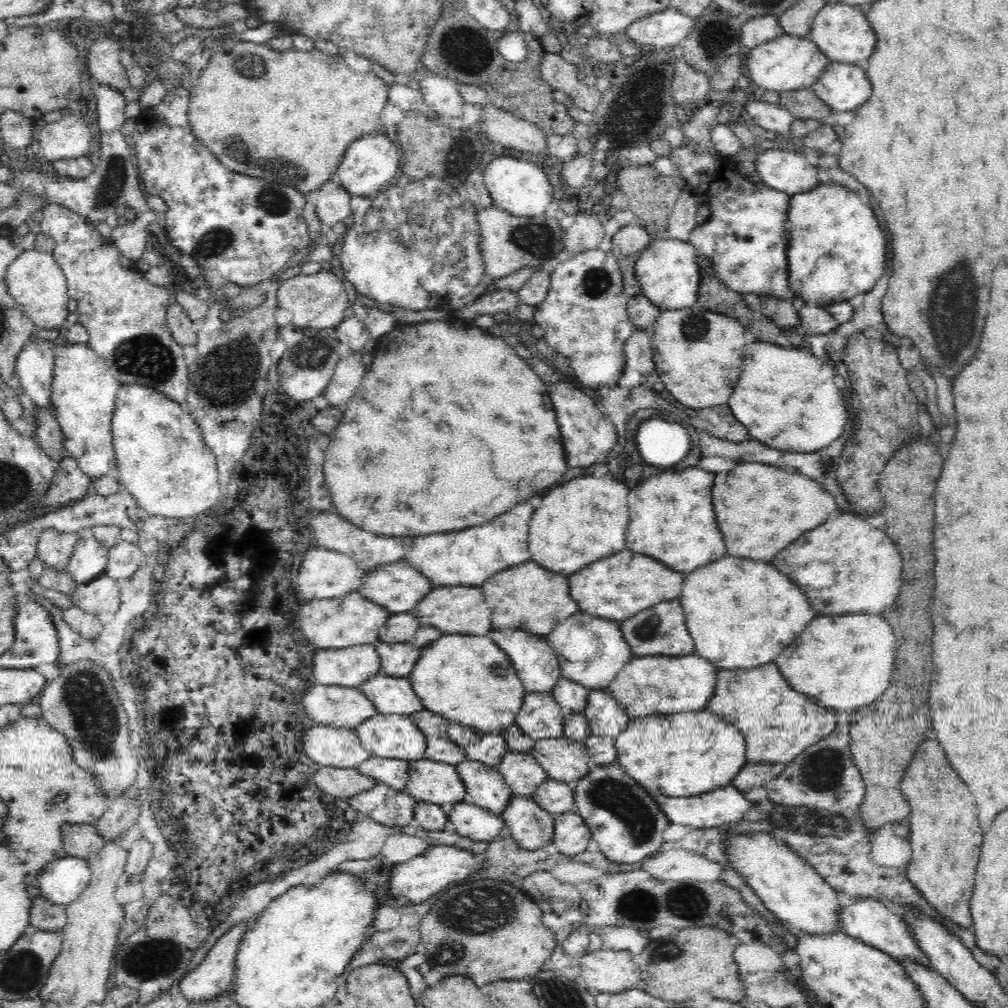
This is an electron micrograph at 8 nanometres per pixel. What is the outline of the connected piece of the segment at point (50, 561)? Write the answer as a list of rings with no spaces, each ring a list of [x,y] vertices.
[[[48,528],[37,542],[37,556],[46,563],[46,567],[64,571],[80,539],[79,532],[60,532],[55,528]]]

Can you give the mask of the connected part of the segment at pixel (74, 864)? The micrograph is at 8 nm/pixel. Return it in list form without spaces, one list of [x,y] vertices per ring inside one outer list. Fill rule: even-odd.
[[[63,855],[46,865],[35,884],[40,886],[45,899],[69,905],[86,890],[91,876],[92,869],[86,858]]]

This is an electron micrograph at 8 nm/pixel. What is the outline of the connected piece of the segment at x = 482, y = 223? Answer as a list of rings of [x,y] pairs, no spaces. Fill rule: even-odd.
[[[486,207],[476,210],[476,219],[480,228],[478,247],[484,261],[484,280],[496,282],[499,278],[510,275],[522,266],[536,266],[552,260],[552,256],[560,256],[559,242],[562,229],[556,218],[545,220],[542,217],[516,217],[496,207]]]

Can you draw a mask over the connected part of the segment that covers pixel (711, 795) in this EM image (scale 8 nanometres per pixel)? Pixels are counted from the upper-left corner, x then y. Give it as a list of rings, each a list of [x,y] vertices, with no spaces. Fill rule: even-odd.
[[[733,783],[722,786],[722,788],[714,790],[714,792],[706,792],[702,796],[692,795],[670,798],[670,796],[664,796],[664,794],[656,792],[654,800],[668,817],[671,824],[684,824],[694,829],[720,828],[724,824],[740,822],[744,818],[744,814],[754,808],[754,803],[744,795],[744,792],[734,788]]]

